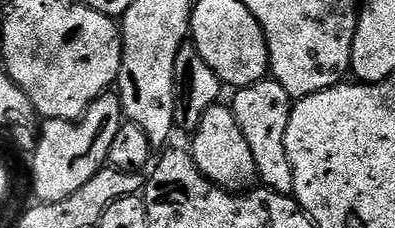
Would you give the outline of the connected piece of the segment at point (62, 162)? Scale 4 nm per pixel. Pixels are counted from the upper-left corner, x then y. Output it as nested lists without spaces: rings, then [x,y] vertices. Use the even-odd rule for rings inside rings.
[[[106,94],[91,102],[91,106],[77,120],[45,120],[36,137],[37,149],[33,152],[33,192],[45,206],[61,206],[84,184],[106,167],[111,142],[123,122],[123,100]],[[41,132],[41,137],[40,136]]]

